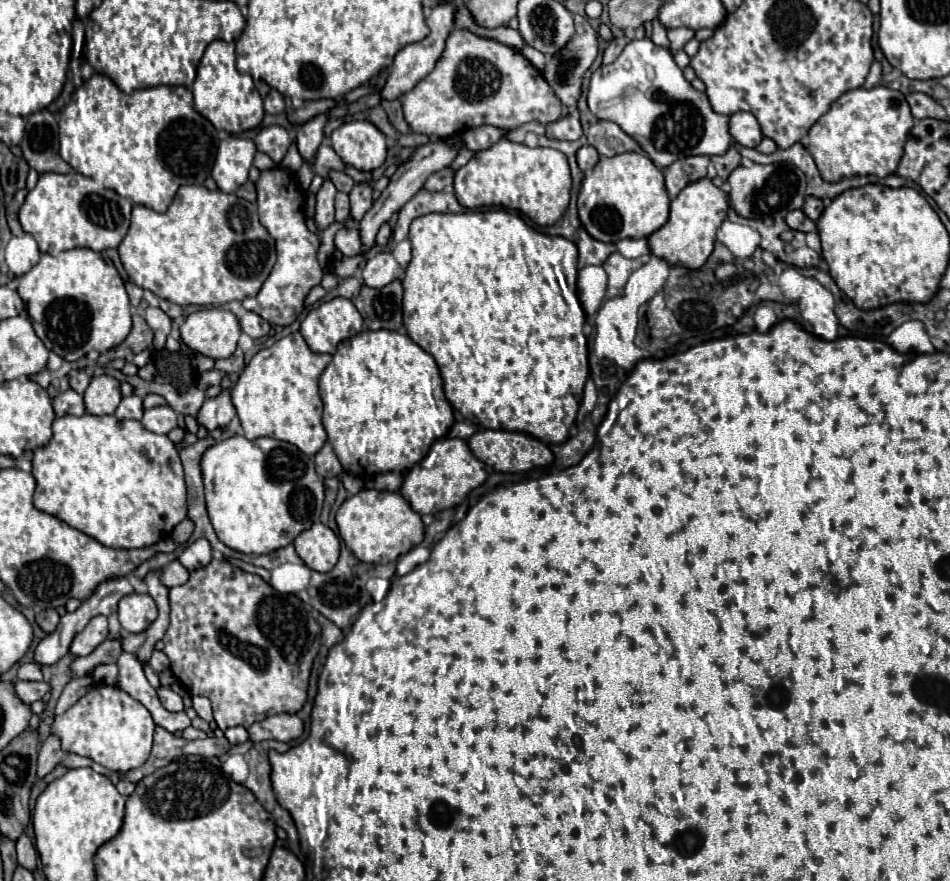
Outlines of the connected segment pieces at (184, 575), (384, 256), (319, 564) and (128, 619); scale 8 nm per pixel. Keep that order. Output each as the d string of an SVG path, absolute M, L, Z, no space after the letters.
M175 559L173 563L169 563L163 571L161 571L161 583L165 585L165 587L177 587L177 585L183 585L187 579L189 579L189 571L187 569L183 569L183 565Z
M379 251L367 259L367 263L361 271L361 277L367 287L381 289L383 285L387 285L399 277L399 265L389 251Z
M315 523L311 529L303 531L295 541L295 551L303 563L319 573L329 573L339 557L339 539L323 523Z
M131 593L119 601L119 623L127 633L143 633L155 621L155 601L149 595Z

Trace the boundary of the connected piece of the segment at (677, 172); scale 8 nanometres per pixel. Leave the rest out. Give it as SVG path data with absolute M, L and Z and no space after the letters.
M705 155L683 157L683 159L677 159L675 163L671 163L665 169L665 187L667 187L669 195L675 197L689 183L705 179L707 167L709 167L709 157L705 157Z

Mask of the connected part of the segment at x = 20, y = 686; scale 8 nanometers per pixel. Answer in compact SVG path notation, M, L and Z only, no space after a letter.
M17 681L15 683L15 693L25 705L39 701L47 691L49 691L49 685L43 681L41 683L29 683L29 681Z

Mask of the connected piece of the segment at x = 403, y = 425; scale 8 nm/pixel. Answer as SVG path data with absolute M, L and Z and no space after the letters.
M361 331L355 337L343 339L337 345L331 365L323 371L319 381L319 393L325 405L323 427L327 439L335 449L343 469L347 473L369 479L379 473L405 475L415 463L419 463L427 449L441 437L445 437L453 425L453 407L443 393L443 379L435 359L415 345L407 335L397 331Z

